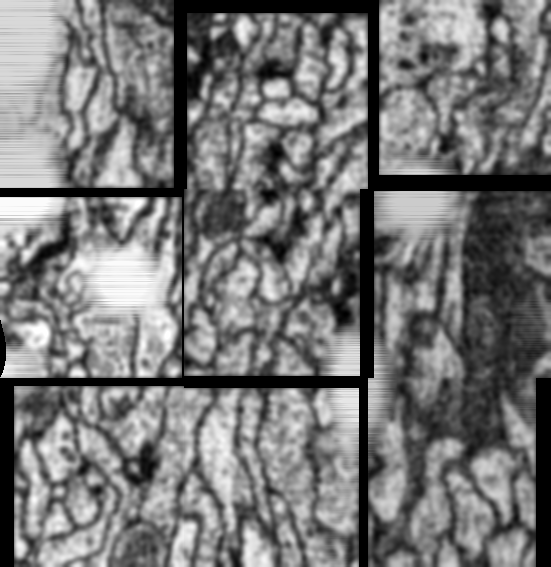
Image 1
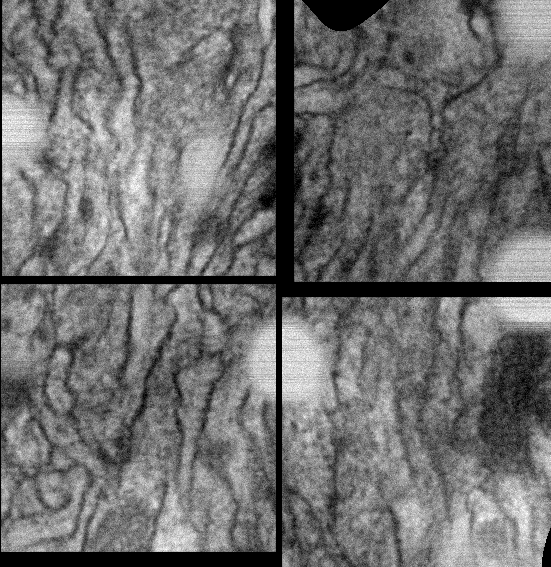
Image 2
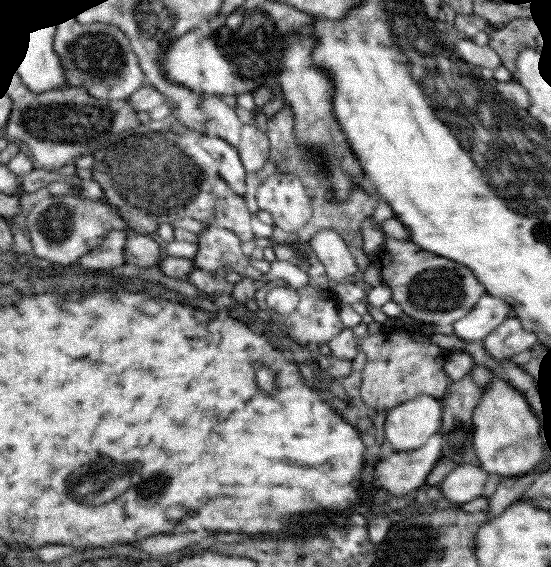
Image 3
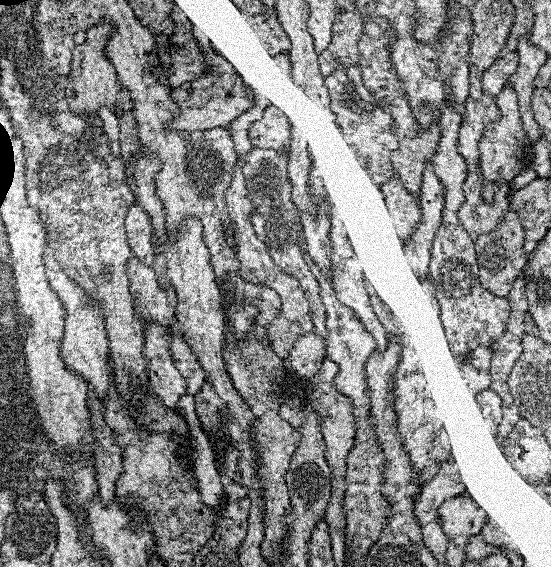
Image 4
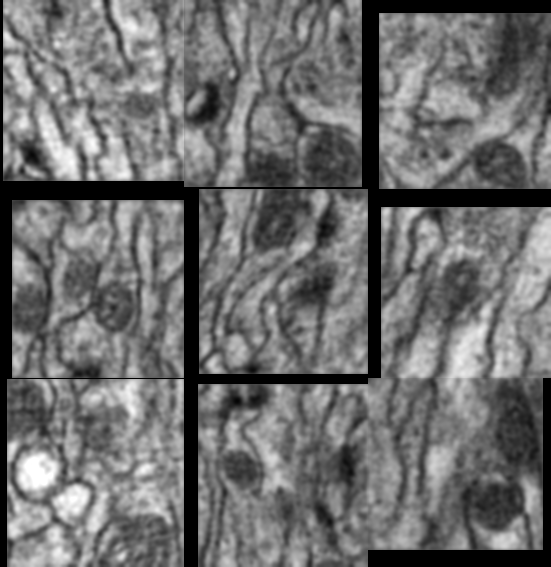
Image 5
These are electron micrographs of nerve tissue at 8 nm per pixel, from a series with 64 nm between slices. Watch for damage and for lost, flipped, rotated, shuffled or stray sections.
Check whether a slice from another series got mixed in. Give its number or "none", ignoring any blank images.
3

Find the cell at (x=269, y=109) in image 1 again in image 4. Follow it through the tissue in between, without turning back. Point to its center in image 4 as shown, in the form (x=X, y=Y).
(x=211, y=102)

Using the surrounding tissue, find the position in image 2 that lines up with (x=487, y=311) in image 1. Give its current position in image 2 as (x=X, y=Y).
(x=486, y=317)

